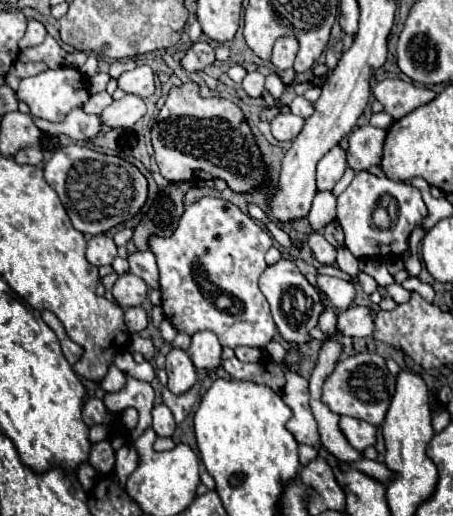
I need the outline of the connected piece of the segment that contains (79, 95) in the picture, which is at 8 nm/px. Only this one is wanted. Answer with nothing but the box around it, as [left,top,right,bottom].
[16,66,88,122]

